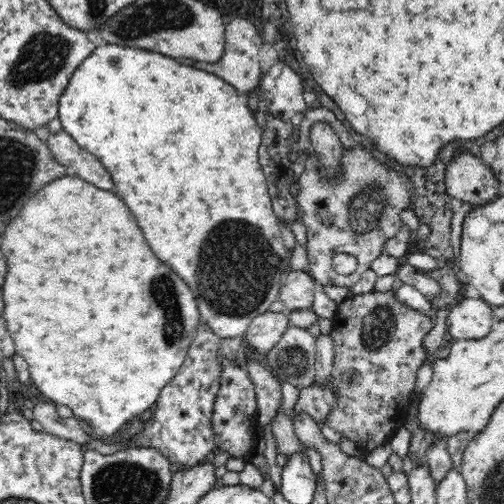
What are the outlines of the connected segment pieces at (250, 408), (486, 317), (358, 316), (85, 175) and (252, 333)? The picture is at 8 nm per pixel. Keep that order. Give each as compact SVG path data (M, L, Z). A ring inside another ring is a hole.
M236 364L226 366L220 376L220 392L212 412L212 428L217 450L230 451L232 457L249 458L252 453L251 438L256 434L256 408L255 386L249 374Z
M464 297L451 309L446 329L455 339L476 340L487 335L496 321L484 299Z
M390 289L352 295L338 303L332 321L333 329L330 333L335 343L335 356L331 376L338 391L338 404L328 416L328 426L340 436L354 440L362 450L370 452L388 442L407 422L418 370L431 358L425 343L436 319L410 307L396 297L396 291Z
M63 130L48 136L47 145L54 158L65 166L69 173L108 192L116 192L116 184L108 169L94 154L84 150Z
M286 310L266 311L252 319L248 330L246 330L246 340L258 352L268 354L282 339L282 334L288 330L289 326L289 316Z

